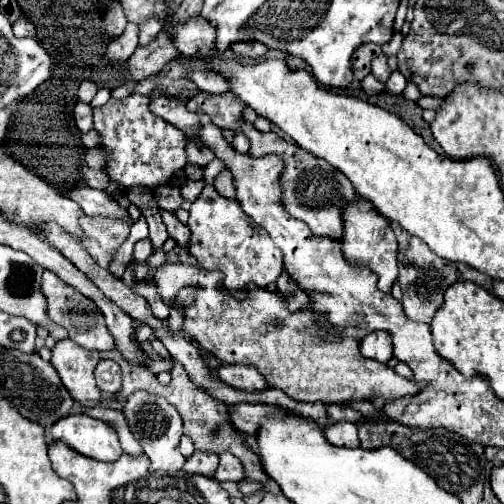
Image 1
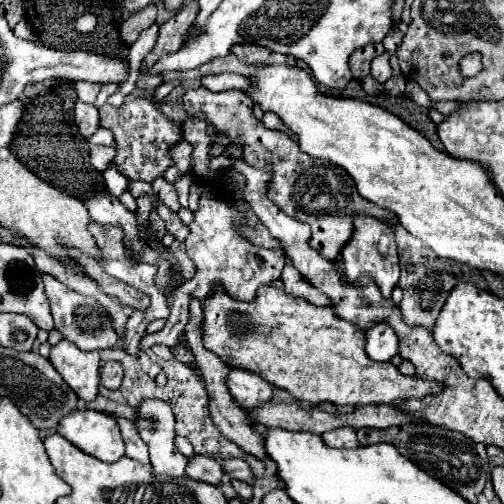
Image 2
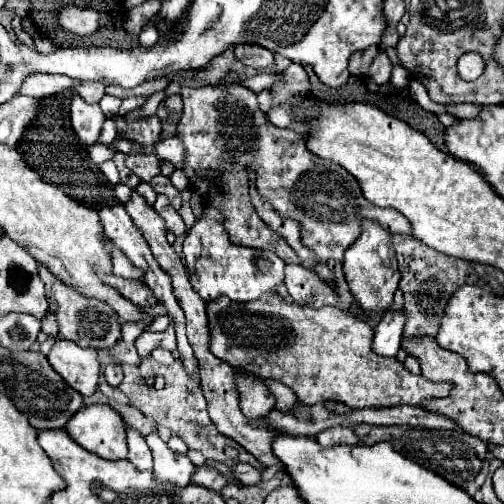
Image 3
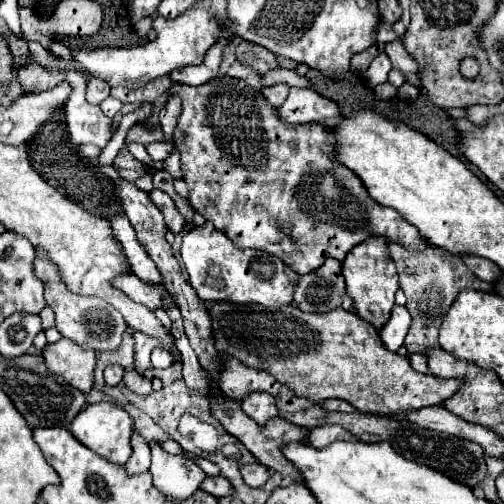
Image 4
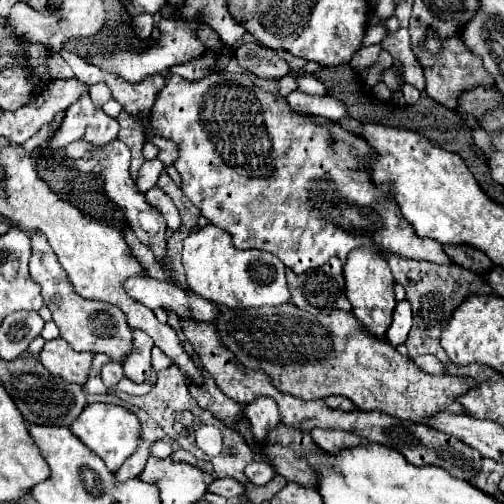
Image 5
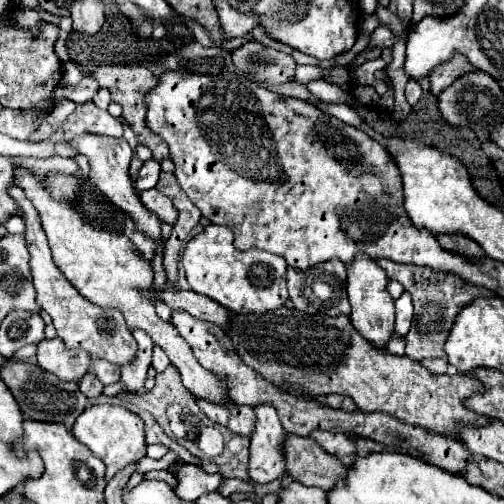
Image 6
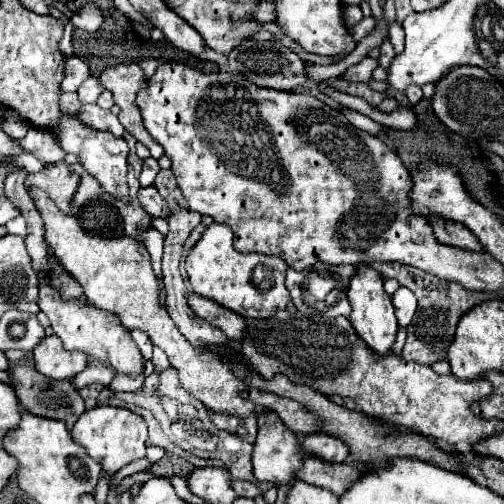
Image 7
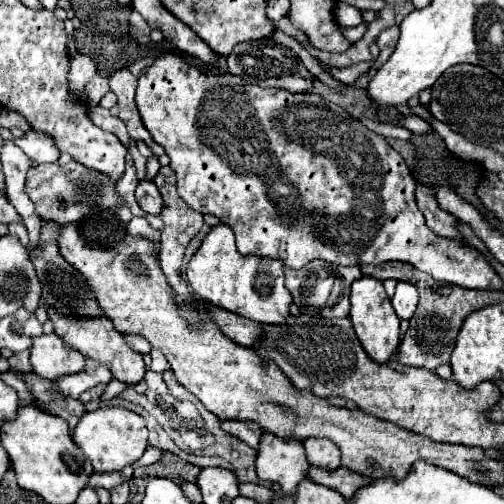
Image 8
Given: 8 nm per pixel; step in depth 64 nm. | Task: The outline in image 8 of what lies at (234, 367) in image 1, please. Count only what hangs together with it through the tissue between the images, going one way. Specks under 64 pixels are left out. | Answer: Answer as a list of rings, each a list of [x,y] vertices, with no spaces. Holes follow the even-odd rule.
[[[262,430],[256,452],[256,474],[260,480],[276,482],[284,494],[294,494],[298,482],[306,478],[308,466],[300,440],[280,438]]]

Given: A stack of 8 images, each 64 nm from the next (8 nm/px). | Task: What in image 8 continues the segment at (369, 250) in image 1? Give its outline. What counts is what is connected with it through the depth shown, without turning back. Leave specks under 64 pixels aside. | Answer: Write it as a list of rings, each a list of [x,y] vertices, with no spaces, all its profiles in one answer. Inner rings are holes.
[[[362,276],[360,280],[352,282],[352,292],[350,292],[350,320],[354,324],[356,336],[362,342],[366,354],[384,364],[386,360],[390,360],[398,348],[398,332],[400,332],[400,318],[396,316],[390,298],[384,292],[384,286],[380,280],[376,280],[374,276]]]

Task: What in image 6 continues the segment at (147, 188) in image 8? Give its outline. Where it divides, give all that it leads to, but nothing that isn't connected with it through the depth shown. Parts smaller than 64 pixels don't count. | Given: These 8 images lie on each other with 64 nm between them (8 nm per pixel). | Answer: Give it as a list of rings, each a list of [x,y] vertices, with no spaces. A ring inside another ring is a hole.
[[[150,188],[150,190],[140,192],[140,198],[142,198],[144,206],[150,208],[162,222],[176,224],[176,208],[168,200],[168,196],[164,196],[162,192],[158,192],[156,188]]]

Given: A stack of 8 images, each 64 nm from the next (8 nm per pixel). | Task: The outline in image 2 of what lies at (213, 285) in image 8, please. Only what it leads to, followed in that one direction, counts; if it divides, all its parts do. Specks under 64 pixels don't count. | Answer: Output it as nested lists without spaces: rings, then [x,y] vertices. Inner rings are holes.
[[[207,185],[204,188],[200,202],[198,202],[198,210],[194,210],[194,220],[188,226],[190,234],[184,242],[190,260],[196,264],[196,274],[194,274],[194,278],[186,280],[182,286],[178,286],[170,294],[170,306],[172,306],[170,316],[168,316],[170,322],[166,322],[160,332],[144,336],[140,342],[140,350],[148,350],[152,344],[166,344],[170,348],[174,344],[178,344],[180,334],[186,328],[186,322],[182,322],[182,320],[186,320],[186,304],[190,304],[190,300],[194,300],[194,298],[204,300],[212,292],[214,282],[220,282],[232,298],[248,302],[256,296],[258,286],[274,284],[276,280],[280,280],[282,268],[286,264],[284,252],[270,250],[270,248],[266,250],[266,248],[252,244],[238,230],[240,220],[244,220],[244,214],[240,214],[240,210],[236,210],[228,202],[220,200],[212,186]]]

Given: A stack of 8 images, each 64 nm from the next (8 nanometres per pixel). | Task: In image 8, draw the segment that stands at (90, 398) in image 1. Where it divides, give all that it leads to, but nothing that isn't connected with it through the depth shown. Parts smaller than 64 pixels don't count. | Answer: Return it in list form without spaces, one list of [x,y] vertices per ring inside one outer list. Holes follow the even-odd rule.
[[[54,332],[38,336],[30,352],[32,352],[30,362],[34,366],[34,372],[48,380],[76,374],[84,370],[86,364],[86,358],[80,352],[66,348],[64,342]]]

